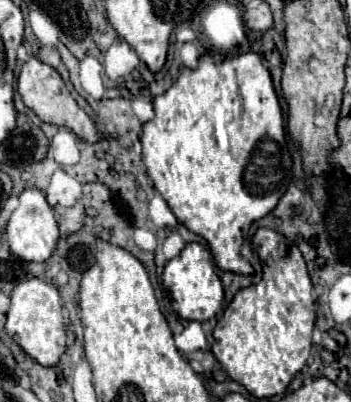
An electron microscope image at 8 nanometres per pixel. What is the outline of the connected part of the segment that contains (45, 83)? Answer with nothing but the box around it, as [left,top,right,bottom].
[18,57,102,143]

